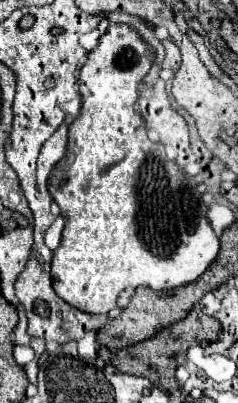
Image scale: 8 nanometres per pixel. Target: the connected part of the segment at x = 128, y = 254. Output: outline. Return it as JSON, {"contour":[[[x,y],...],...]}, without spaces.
{"contour":[[[111,23],[109,29],[105,31],[105,35],[99,39],[99,45],[87,55],[87,61],[81,65],[81,73],[79,73],[79,93],[81,93],[81,111],[79,117],[69,125],[69,143],[67,143],[67,153],[65,157],[55,165],[51,179],[49,179],[49,193],[51,197],[57,201],[57,205],[61,207],[61,215],[65,219],[65,227],[63,227],[63,235],[61,235],[61,245],[53,251],[53,261],[51,261],[51,277],[53,277],[53,289],[55,293],[69,303],[71,307],[85,311],[85,313],[109,313],[121,291],[125,291],[127,287],[151,287],[155,291],[161,289],[177,289],[181,285],[187,285],[191,281],[195,281],[199,275],[203,275],[207,271],[207,267],[213,263],[213,259],[217,257],[219,251],[219,237],[215,235],[215,231],[211,229],[205,213],[207,207],[201,201],[201,195],[197,191],[193,191],[193,183],[191,179],[165,155],[165,149],[161,147],[161,143],[155,143],[147,137],[147,127],[145,121],[141,119],[141,115],[137,115],[135,103],[137,103],[137,87],[143,81],[143,77],[149,71],[149,63],[153,61],[153,53],[149,51],[149,47],[139,41],[137,33],[131,31],[131,27],[127,25],[117,25]]]}

